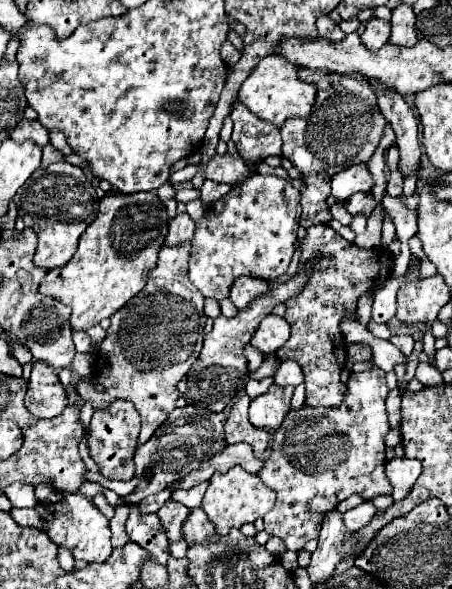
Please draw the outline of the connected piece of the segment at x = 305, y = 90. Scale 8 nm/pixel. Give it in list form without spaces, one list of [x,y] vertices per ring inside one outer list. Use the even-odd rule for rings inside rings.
[[[269,55],[261,59],[253,73],[245,79],[237,99],[257,117],[273,123],[275,127],[281,127],[287,119],[293,117],[305,119],[311,113],[311,107],[315,103],[315,85],[299,79],[297,65],[291,65],[285,57]]]

